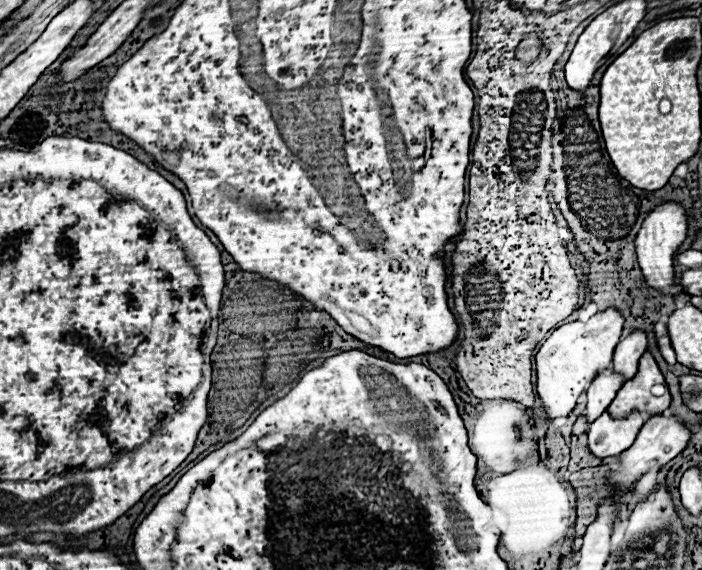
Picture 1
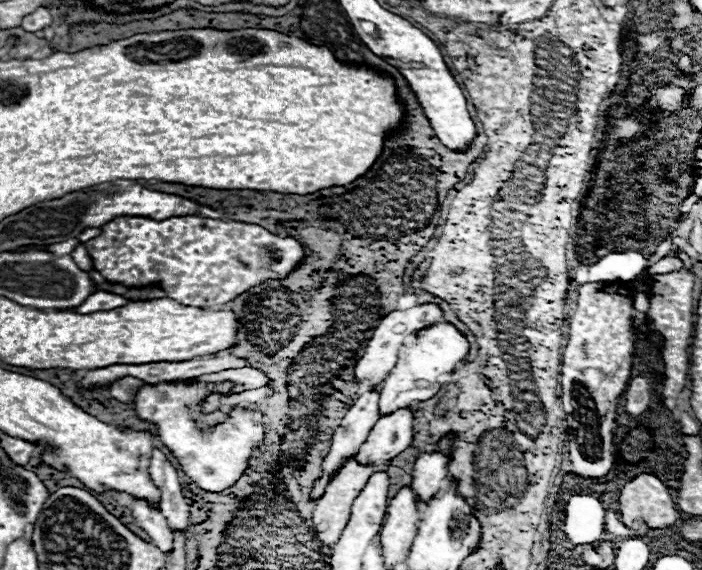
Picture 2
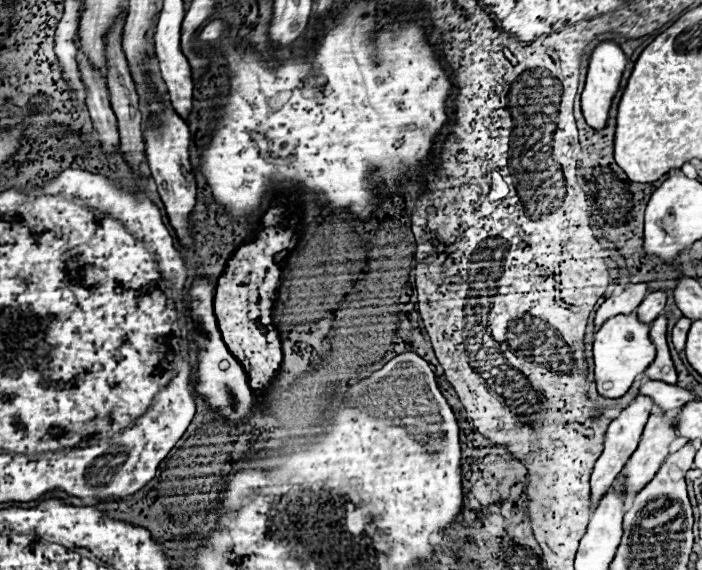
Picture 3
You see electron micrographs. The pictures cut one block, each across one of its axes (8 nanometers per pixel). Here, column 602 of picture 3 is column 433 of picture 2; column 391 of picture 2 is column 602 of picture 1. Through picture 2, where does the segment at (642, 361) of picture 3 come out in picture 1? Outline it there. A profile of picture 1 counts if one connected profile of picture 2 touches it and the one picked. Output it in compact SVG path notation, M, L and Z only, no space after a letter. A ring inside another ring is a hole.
M612 368L602 370L592 386L588 388L588 406L586 406L586 422L592 424L600 414L604 414L614 400L618 388L622 388L622 378L614 376Z

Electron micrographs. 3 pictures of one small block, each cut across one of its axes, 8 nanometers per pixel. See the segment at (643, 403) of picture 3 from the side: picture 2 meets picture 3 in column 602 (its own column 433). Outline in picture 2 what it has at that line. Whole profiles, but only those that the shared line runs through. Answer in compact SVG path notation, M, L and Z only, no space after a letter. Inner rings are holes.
M452 434L440 438L440 452L424 452L416 458L414 464L414 482L412 490L420 500L428 500L436 496L436 492L444 486L444 478L448 474L448 454L452 448Z

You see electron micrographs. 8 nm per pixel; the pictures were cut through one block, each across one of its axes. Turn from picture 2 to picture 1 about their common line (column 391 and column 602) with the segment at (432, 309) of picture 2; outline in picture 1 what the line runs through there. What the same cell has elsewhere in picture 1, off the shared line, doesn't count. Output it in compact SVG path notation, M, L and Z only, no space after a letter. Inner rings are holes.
M608 308L588 322L570 322L564 324L540 344L534 354L536 360L536 390L542 402L542 410L546 420L556 420L570 416L576 406L576 400L586 388L592 384L596 374L612 364L612 352L622 336L624 318L616 308Z

